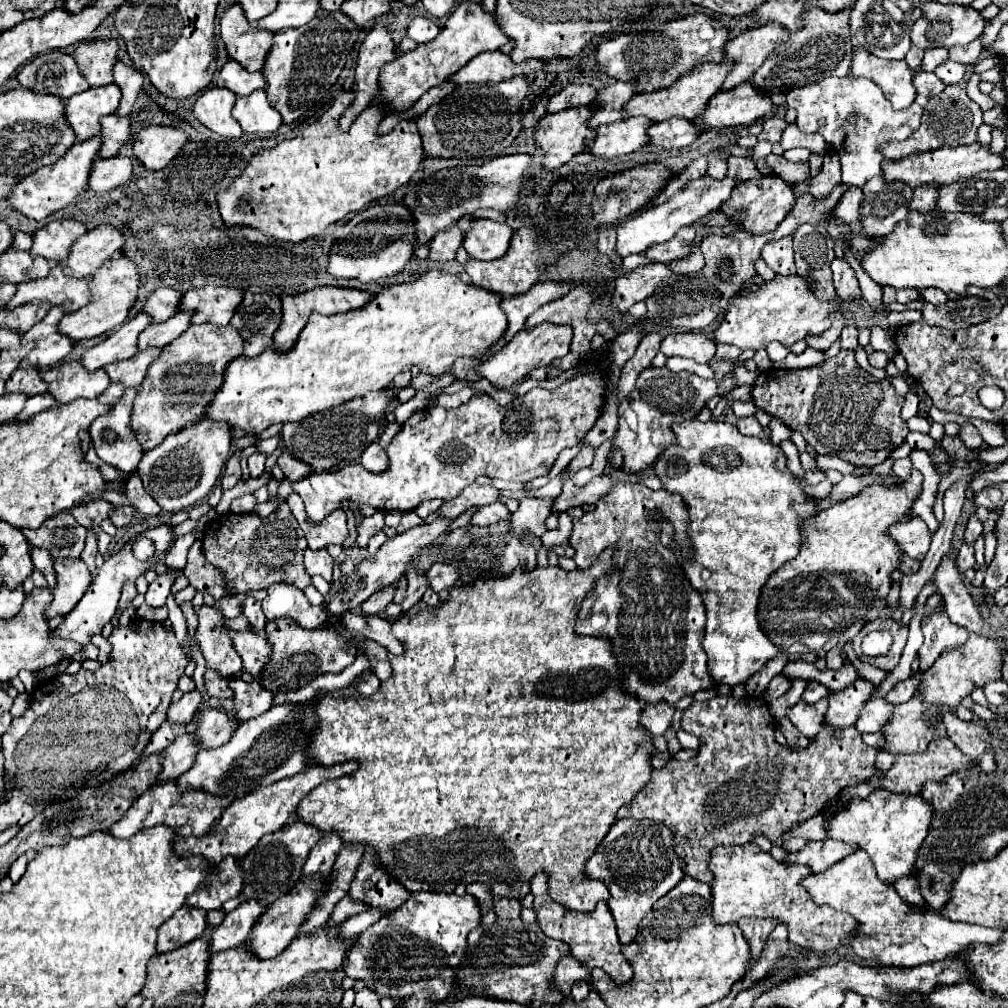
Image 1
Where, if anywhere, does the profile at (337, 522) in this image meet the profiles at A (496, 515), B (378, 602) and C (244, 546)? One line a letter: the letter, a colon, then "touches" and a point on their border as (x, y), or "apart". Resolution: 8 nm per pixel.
A: apart
B: apart
C: touches (298, 522)

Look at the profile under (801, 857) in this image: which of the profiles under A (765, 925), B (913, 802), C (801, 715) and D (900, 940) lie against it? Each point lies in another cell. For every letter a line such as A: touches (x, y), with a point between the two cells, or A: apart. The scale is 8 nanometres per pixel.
A: apart
B: touches (844, 842)
C: apart
D: touches (835, 862)

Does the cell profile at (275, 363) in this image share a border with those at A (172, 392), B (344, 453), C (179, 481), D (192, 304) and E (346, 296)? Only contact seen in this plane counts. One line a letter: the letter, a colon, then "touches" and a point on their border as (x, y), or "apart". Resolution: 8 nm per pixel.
A: touches (221, 384)
B: touches (337, 405)
C: touches (218, 420)
D: apart
E: touches (325, 315)

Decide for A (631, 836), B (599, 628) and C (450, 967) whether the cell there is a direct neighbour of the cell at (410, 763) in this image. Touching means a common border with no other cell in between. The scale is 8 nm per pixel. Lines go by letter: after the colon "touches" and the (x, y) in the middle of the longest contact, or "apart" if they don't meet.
A: touches (592, 855)
B: touches (603, 634)
C: touches (432, 890)

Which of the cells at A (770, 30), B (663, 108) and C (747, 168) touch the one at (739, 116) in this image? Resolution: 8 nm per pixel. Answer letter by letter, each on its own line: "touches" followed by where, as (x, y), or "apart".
A: touches (737, 84)
B: touches (706, 103)
C: apart

